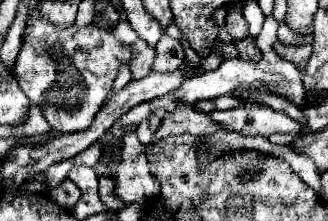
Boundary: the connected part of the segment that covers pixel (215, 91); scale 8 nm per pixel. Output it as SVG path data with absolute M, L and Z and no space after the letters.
M266 17L261 33L256 39L256 44L260 47L260 51L262 51L262 59L260 59L258 63L248 63L248 61L243 63L243 60L240 58L224 59L222 65L220 65L216 71L206 71L206 73L202 73L202 75L198 75L198 77L194 77L194 79L188 79L178 91L168 93L168 95L164 95L164 97L160 97L160 99L142 103L142 105L134 107L132 111L124 113L124 115L108 129L108 135L112 135L114 139L120 139L120 137L124 135L124 129L126 129L128 125L140 125L142 121L150 119L150 115L156 115L156 117L164 119L164 117L170 115L180 103L184 103L184 105L196 105L196 103L202 101L202 99L216 99L216 97L220 97L220 95L232 93L232 91L234 91L236 87L240 87L240 85L250 85L250 83L262 83L262 85L270 87L274 93L284 95L286 99L292 99L292 101L294 101L294 97L290 97L292 93L294 93L294 95L300 93L300 97L302 97L306 91L304 91L304 85L302 85L302 79L300 79L298 69L296 69L290 61L286 61L286 59L282 59L280 55L276 55L276 51L274 51L274 47L272 47L272 45L276 43L276 31L278 31L278 23L276 23L272 17Z

